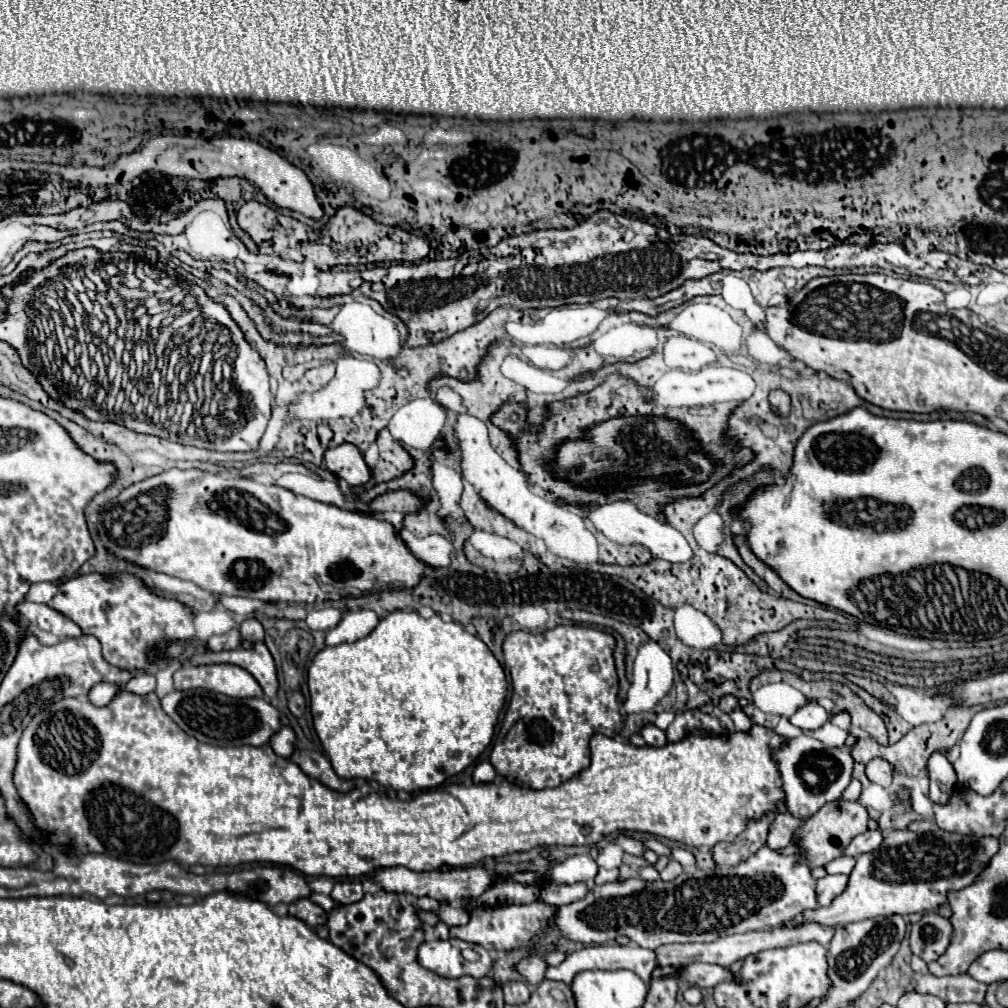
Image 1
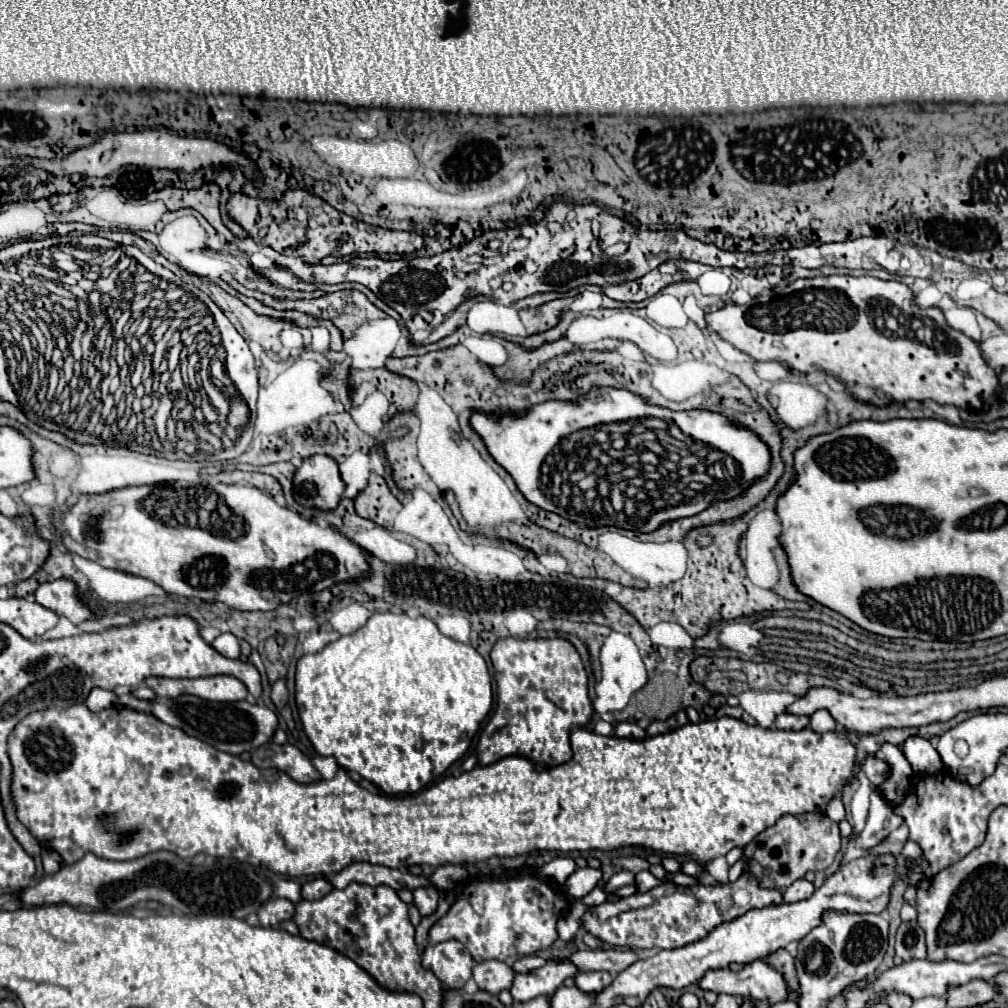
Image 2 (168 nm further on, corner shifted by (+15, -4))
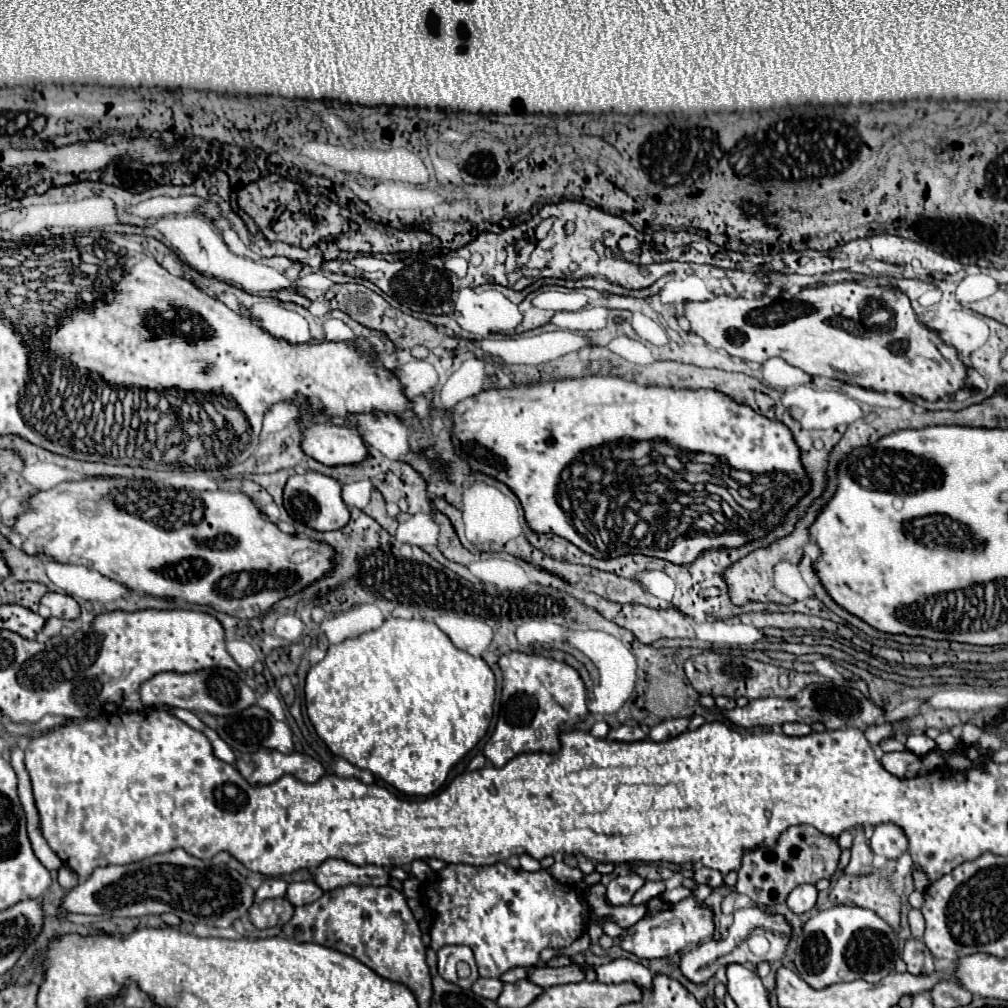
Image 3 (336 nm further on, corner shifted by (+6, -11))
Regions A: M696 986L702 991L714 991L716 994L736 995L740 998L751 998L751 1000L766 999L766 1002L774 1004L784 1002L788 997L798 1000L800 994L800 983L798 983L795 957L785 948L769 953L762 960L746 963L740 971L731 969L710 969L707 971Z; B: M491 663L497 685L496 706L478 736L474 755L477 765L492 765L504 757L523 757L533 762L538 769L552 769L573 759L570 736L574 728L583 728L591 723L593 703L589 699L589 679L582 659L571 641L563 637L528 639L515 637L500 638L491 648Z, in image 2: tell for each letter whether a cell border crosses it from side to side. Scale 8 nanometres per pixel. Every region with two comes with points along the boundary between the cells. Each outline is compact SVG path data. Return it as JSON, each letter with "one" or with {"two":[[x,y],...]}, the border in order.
{"A":{"two":[[762,960],[780,973],[787,985],[787,991],[790,996]]},"B":"one"}

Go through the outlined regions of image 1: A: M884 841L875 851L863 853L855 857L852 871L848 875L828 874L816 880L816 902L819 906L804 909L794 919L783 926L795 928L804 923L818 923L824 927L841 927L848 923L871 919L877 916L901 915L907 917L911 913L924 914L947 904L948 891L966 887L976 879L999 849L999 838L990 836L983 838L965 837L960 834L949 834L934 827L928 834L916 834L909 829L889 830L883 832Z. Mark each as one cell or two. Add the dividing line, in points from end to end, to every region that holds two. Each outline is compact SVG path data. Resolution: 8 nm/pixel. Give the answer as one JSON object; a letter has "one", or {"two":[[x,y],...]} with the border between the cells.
{"A":{"two":[[848,875],[843,889],[828,904],[819,906]]}}

